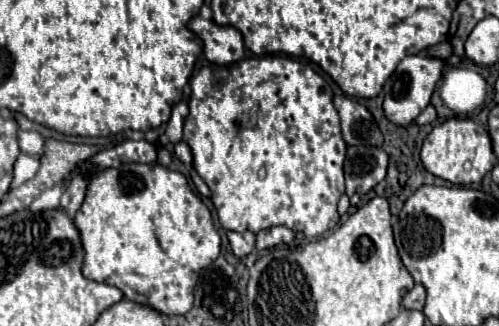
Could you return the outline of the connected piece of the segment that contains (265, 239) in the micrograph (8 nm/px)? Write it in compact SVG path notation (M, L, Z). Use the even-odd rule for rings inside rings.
M274 226L268 230L262 230L256 234L256 248L265 250L278 246L278 244L290 244L295 238L295 233L285 226Z

